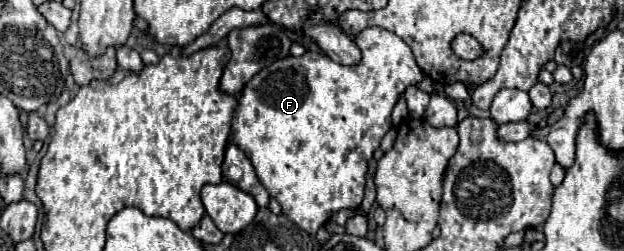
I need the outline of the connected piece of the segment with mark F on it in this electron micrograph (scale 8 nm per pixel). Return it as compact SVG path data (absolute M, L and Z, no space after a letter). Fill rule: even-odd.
M365 28L353 42L361 50L361 60L353 66L337 64L325 54L307 50L299 58L287 56L263 68L243 88L233 118L231 142L235 142L251 160L257 178L281 204L283 214L309 234L317 234L317 228L335 212L343 208L355 210L361 204L367 164L379 148L381 138L391 128L391 112L405 88L423 80L423 72L415 64L411 48L393 32Z

